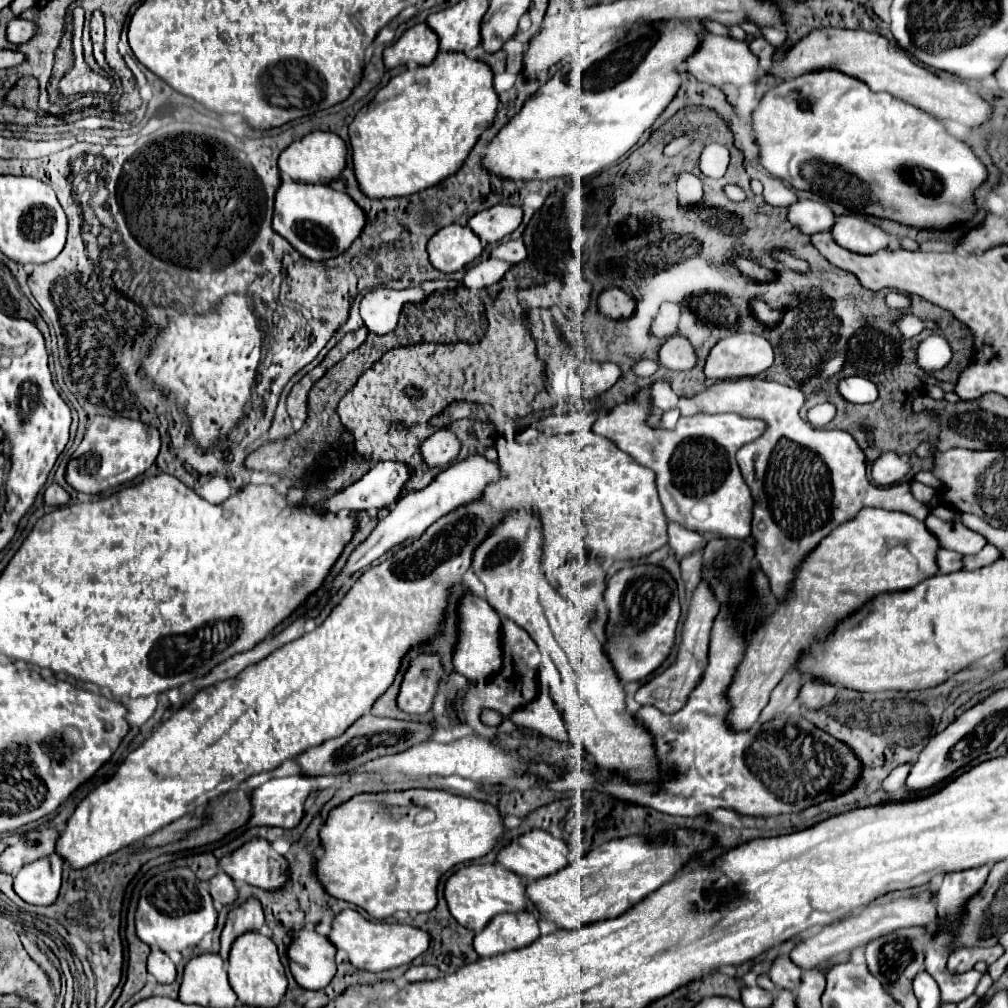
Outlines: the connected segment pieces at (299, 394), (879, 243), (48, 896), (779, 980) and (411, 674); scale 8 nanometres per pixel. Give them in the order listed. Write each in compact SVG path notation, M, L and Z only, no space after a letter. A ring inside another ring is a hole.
M320 362L320 368L316 366L314 370L310 370L290 392L288 396L288 414L290 418L306 418L306 400L308 400L308 392L312 388L312 384L322 378L322 362Z
M838 216L832 228L832 236L840 246L856 254L874 254L876 250L888 248L888 234L860 216Z
M58 854L44 856L24 866L14 876L14 892L28 904L50 906L58 898L62 866L64 862Z
M776 956L772 960L772 966L768 970L770 980L778 986L778 988L786 988L786 990L794 990L794 986L800 982L802 970L792 966L792 960L788 956Z
M420 654L416 660L410 662L410 668L404 676L398 694L398 706L408 714L424 714L432 708L438 688L438 658L430 654ZM424 656L426 660L426 674L424 674Z

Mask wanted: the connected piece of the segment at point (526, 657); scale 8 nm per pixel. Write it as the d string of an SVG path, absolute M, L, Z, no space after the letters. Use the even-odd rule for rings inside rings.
M508 618L502 620L502 636L504 636L504 646L502 646L504 662L502 662L500 672L494 674L492 682L484 684L482 688L476 688L476 686L468 688L468 726L472 726L474 732L482 734L484 738L492 738L500 732L510 734L514 728L518 728L510 722L508 716L514 710L518 710L522 704L528 704L530 700L534 700L534 696L536 696L536 672L538 672L538 664L540 664L538 646L532 642L532 638L528 636L528 632L524 628L520 628L518 624L514 624ZM486 708L500 712L504 722L500 722L498 726L486 726L480 720L480 714Z

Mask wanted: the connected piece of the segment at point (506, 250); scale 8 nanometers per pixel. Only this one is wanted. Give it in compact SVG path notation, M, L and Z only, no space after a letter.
M508 240L508 242L502 242L494 252L492 252L494 258L498 260L506 260L510 264L518 264L518 262L524 262L528 252L526 252L526 246L522 240Z

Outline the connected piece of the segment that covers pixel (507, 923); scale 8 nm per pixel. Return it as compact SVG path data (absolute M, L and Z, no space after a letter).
M532 912L498 914L492 922L476 934L474 950L480 958L518 950L532 944L540 936L538 918Z

